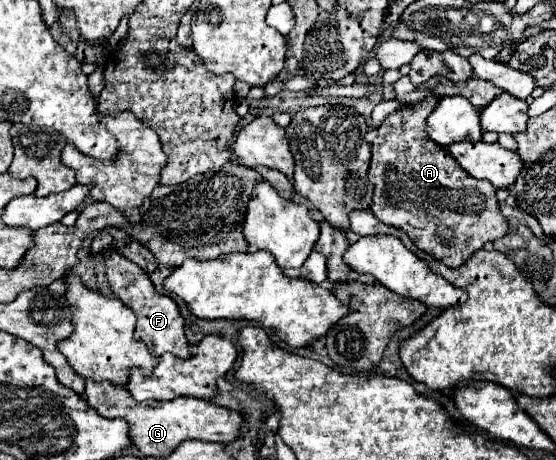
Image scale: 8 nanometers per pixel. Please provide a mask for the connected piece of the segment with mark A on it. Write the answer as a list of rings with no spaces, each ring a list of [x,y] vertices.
[[[427,96],[425,100],[421,100],[421,104],[405,104],[397,112],[389,114],[379,126],[377,138],[371,144],[373,158],[369,180],[375,184],[371,212],[377,220],[403,230],[417,244],[417,248],[429,252],[445,266],[459,268],[487,242],[503,238],[509,224],[499,210],[499,202],[495,196],[497,190],[493,188],[493,184],[465,174],[465,170],[461,170],[457,160],[453,160],[453,156],[449,156],[445,148],[429,140],[425,132],[425,120],[429,118],[429,112],[433,112],[433,106],[437,106],[437,100],[441,100],[441,96]]]

